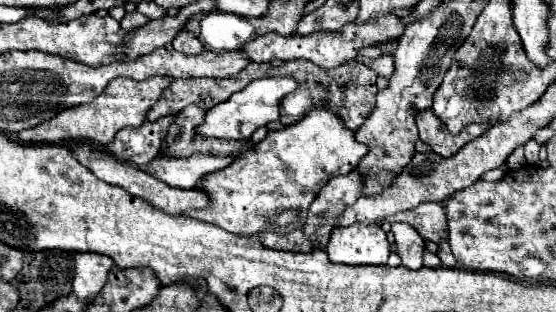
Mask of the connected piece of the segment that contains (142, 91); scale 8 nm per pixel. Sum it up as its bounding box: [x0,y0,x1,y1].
[18,78,170,144]

